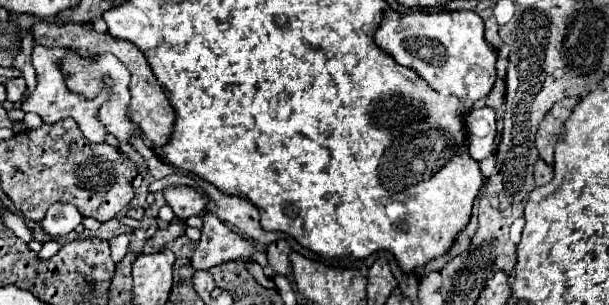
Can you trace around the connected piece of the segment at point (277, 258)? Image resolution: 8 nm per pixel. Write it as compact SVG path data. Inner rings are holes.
M276 240L268 246L268 266L264 268L264 274L268 278L272 278L274 274L282 274L282 276L288 276L290 274L290 260L288 260L288 254L290 254L290 246L286 240Z

